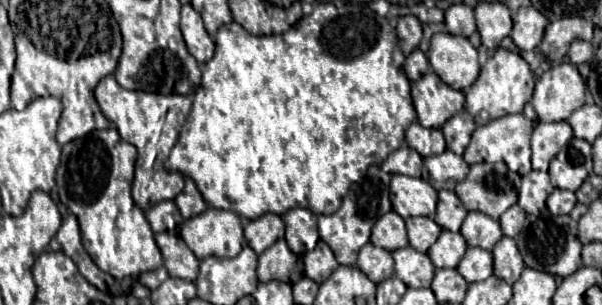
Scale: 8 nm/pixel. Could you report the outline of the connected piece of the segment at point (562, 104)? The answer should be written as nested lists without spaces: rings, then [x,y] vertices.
[[[563,61],[559,65],[551,67],[549,71],[545,71],[535,85],[535,93],[533,93],[531,103],[535,105],[539,121],[565,121],[565,119],[569,119],[569,115],[575,109],[585,105],[585,81],[579,75],[577,67],[573,63]]]

